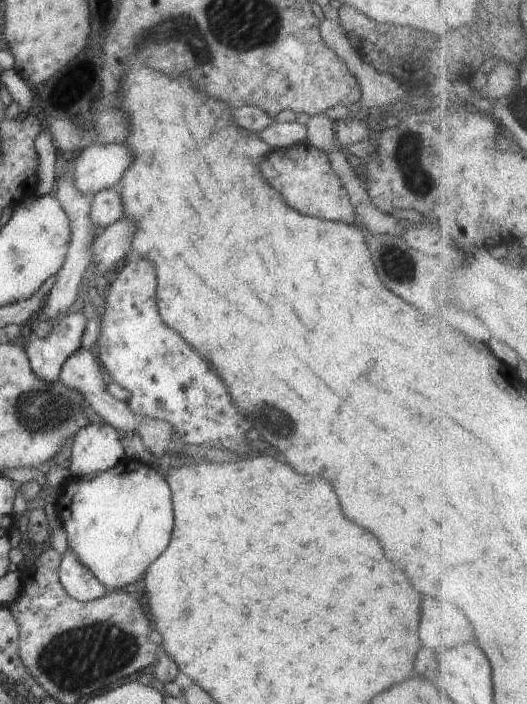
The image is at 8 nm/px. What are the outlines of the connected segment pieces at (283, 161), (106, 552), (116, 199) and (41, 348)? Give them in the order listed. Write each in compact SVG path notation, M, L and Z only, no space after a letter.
M306 142L290 148L273 149L262 162L262 174L266 182L280 192L284 202L292 206L292 210L320 220L356 224L356 210L353 210L347 190L332 170L328 155L316 146Z
M125 458L120 460L116 466L112 466L110 470L104 470L101 474L98 474L91 480L83 480L79 475L71 475L65 479L61 486L56 500L56 512L58 518L64 526L64 532L66 532L68 546L74 550L76 558L96 576L96 578L107 588L108 591L116 591L125 586L133 584L146 572L146 568L160 556L164 554L164 550L168 548L168 542L170 542L170 534L172 534L172 528L174 528L174 512L172 512L172 494L170 494L170 487L166 484L165 478L160 476L157 472L157 468L151 464L140 462L140 460L132 460Z
M114 186L95 194L90 206L90 222L99 230L118 222L122 216L122 200L120 187Z
M91 307L63 315L46 338L32 332L24 344L30 368L44 382L58 382L62 364L82 346L82 336L90 318Z

